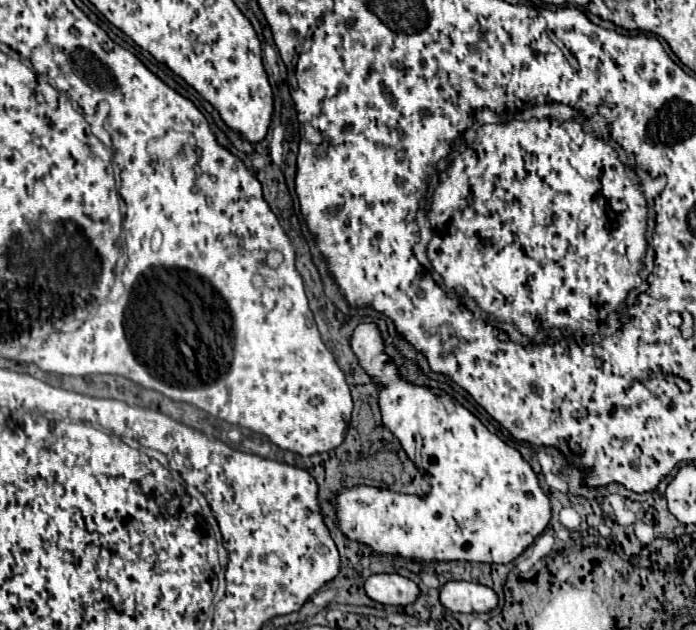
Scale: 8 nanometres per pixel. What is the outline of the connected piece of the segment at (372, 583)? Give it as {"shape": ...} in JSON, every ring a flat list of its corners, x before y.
{"shape":[[373,574,365,582,365,592,379,604,407,606,417,600,419,586,399,574]]}

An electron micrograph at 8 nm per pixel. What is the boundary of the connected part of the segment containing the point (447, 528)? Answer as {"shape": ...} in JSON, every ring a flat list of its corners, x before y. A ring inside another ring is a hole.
{"shape":[[359,324,353,332,353,338,351,338,351,348,355,352,355,356,359,358,359,364,367,370,369,376,373,376,377,380,377,384,381,386,379,388,379,406,381,406,381,416,383,416,383,424,399,438,401,444,409,444,409,458,411,460,427,460,427,476,429,476,429,484,431,484,431,490,425,494,425,496,409,496,409,494,397,494,389,488,375,488,375,486,365,486,365,484,357,484,357,486,351,486,351,488,343,488,341,492,335,494,335,498,331,500,331,508,335,510,337,514,337,522,339,522,339,528,341,532,349,538,349,540,355,540,355,542,361,542,365,546,369,546,371,550,375,550,377,554,393,554,393,556,401,556,405,560,413,560,413,562,453,562,453,560,467,560,467,562,489,562,489,564,507,564,511,560,515,560,525,548,529,548,533,544,533,540,545,530,545,526,549,524,549,518,551,518,551,504,549,504,549,498,543,494,543,490,539,488,539,482,537,482,537,476,535,472,531,470,531,466,521,458,521,454,507,446,503,440,499,440,495,434,491,434,479,418,475,418,469,410,465,410,459,402,451,400,449,396,441,396,441,394,435,394,427,388,421,388,421,386,413,386,409,382,403,382,397,372,395,372,395,366,387,362,385,354,383,354,383,342,379,338,379,330,375,324],[417,440,423,440,423,446,421,446,421,452,417,452],[521,476,527,478,527,482,521,482]]}

